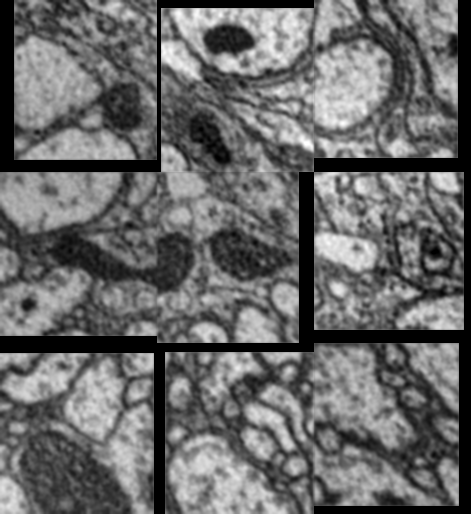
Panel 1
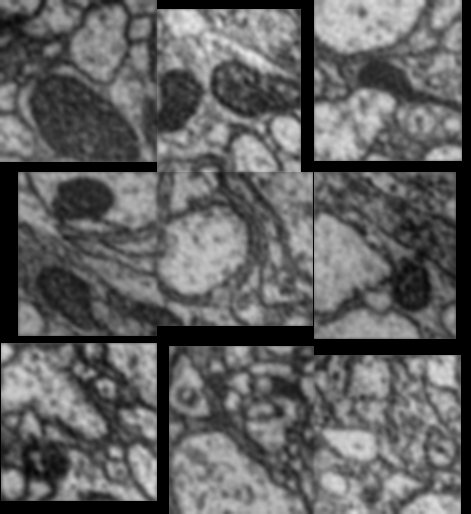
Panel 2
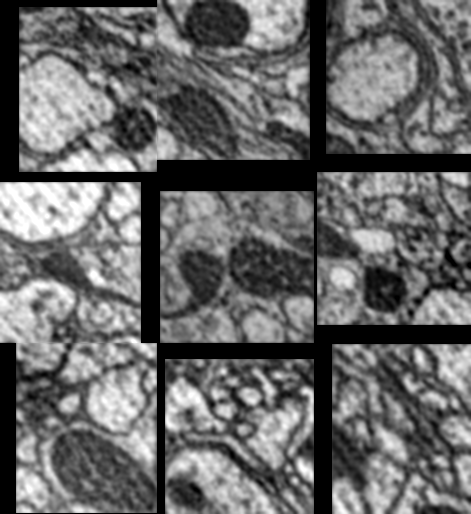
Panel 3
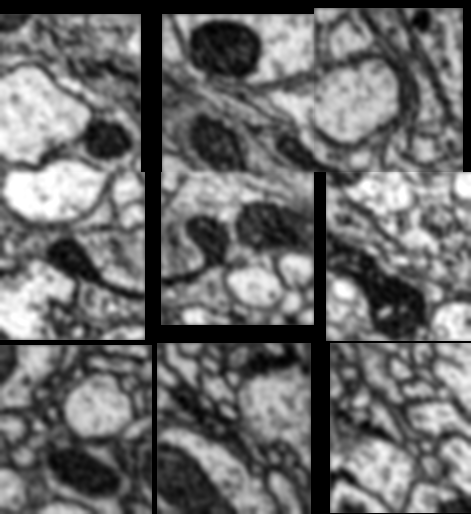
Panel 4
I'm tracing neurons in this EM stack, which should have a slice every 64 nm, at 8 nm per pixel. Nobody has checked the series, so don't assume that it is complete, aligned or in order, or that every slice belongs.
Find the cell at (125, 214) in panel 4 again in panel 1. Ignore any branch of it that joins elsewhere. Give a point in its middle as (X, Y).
(154, 211)

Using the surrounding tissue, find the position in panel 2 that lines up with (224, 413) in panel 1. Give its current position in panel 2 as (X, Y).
(227, 406)

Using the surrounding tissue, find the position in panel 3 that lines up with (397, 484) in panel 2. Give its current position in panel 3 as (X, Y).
(410, 282)

